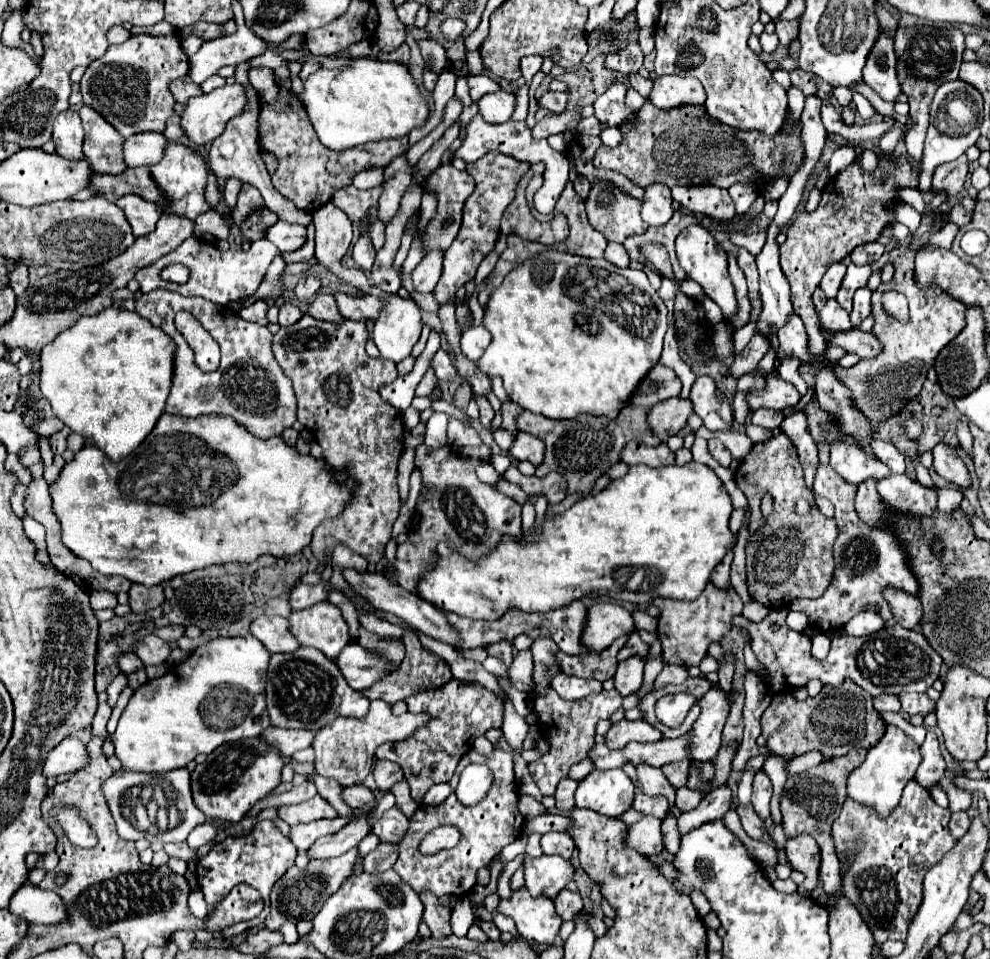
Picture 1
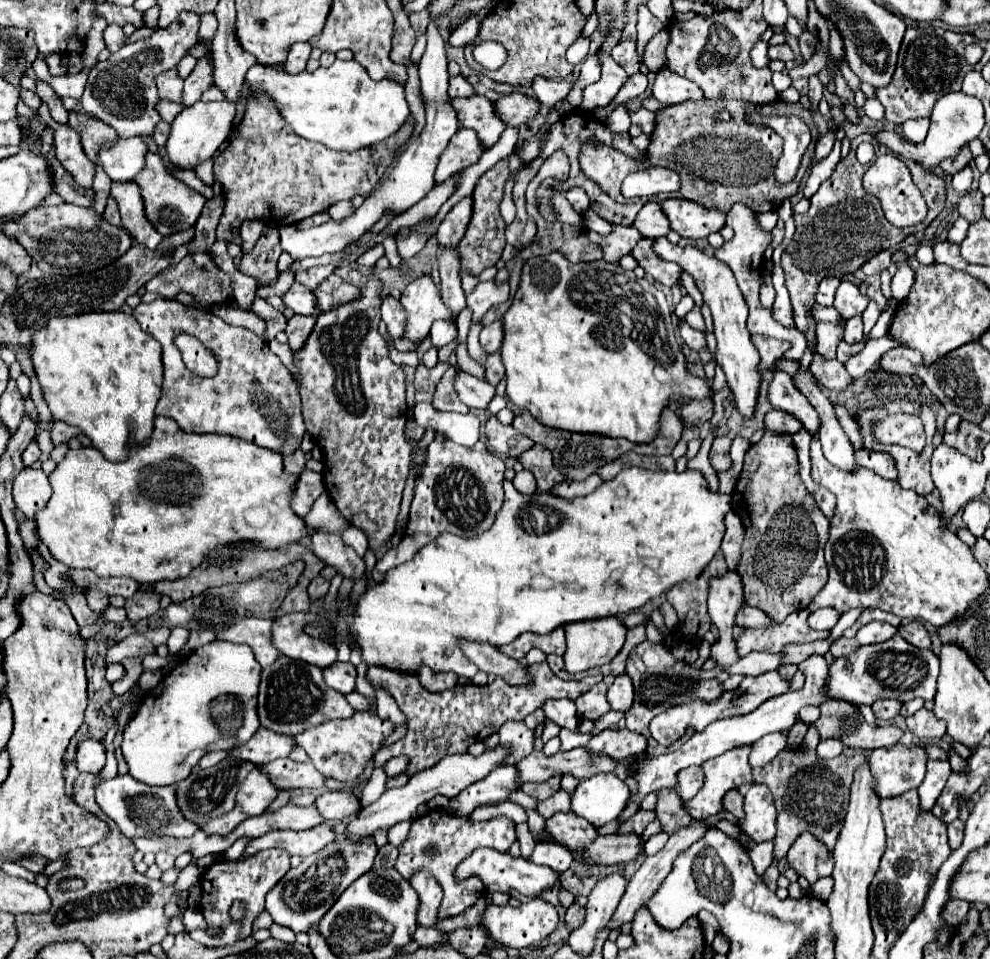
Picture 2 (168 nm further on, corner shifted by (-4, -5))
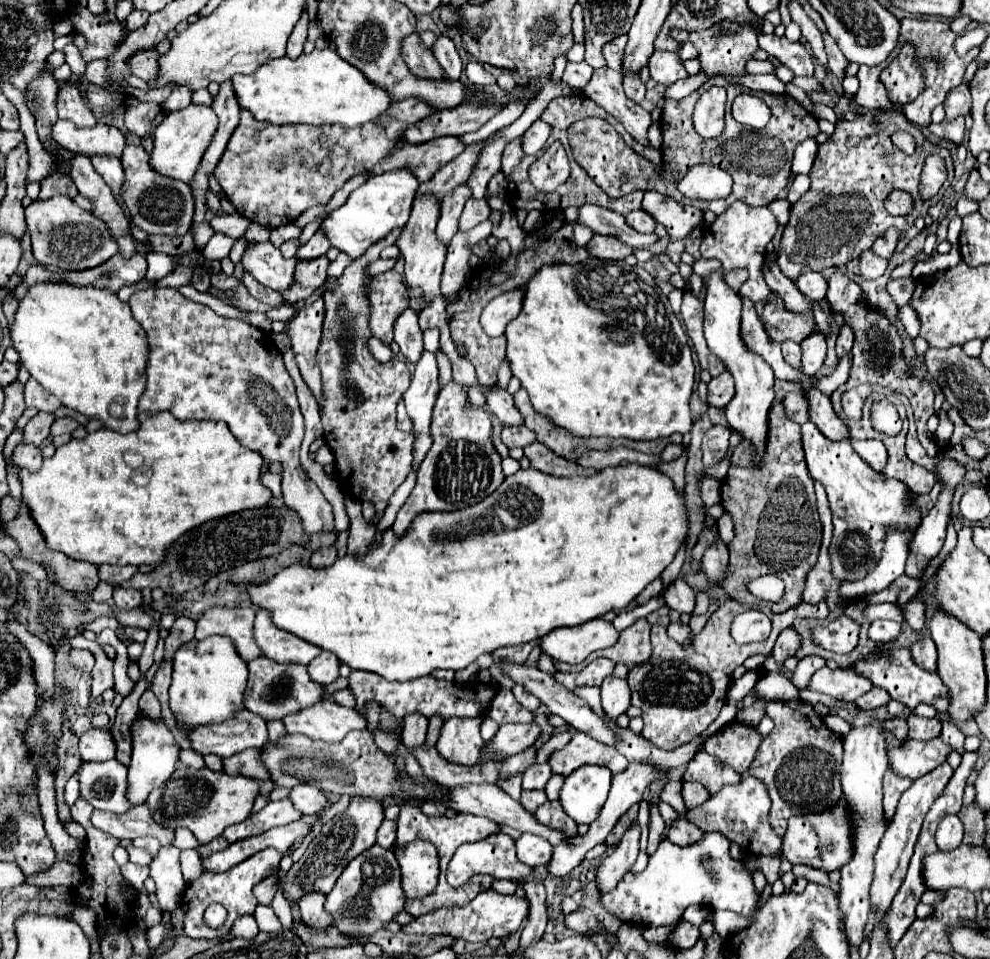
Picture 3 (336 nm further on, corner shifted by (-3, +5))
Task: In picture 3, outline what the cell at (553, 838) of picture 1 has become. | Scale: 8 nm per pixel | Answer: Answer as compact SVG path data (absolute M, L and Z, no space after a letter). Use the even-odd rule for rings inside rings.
M523 833L517 841L517 857L519 861L523 861L529 867L539 867L539 865L549 865L551 857L553 857L553 845L549 845L549 841L537 837L537 835L529 835Z

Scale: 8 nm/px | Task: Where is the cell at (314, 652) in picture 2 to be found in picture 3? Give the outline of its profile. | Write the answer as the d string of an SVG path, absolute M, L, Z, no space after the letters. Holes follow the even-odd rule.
M265 609L257 611L255 617L255 639L265 657L273 657L275 661L293 661L307 665L313 657L321 653L321 649L293 633L287 633L273 625L271 615Z

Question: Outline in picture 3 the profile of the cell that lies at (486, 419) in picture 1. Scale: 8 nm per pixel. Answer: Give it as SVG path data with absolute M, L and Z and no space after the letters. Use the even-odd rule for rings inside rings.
M513 425L513 427L503 427L501 431L501 441L511 449L511 447L525 447L535 441L535 433L527 429L525 425Z

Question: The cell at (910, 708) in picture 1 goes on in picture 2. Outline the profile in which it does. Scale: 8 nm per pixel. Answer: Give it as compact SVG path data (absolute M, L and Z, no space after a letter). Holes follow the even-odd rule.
M920 709L914 715L910 715L906 719L906 725L920 739L924 739L924 737L936 737L938 739L946 733L946 723L936 719L936 715L932 711L926 711L926 709Z

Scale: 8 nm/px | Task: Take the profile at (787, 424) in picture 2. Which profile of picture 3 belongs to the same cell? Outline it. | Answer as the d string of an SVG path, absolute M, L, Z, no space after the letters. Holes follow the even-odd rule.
M791 391L791 393L787 393L787 395L783 397L783 401L781 401L781 403L783 403L785 413L787 413L787 417L789 417L791 421L795 421L795 423L803 425L803 423L809 419L803 391Z

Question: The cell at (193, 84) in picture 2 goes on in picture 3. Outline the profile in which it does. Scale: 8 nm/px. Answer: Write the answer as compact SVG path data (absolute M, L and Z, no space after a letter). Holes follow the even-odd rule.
M177 85L173 89L173 93L169 95L169 99L163 103L169 111L177 111L177 109L185 109L191 103L191 95L193 91L187 85Z

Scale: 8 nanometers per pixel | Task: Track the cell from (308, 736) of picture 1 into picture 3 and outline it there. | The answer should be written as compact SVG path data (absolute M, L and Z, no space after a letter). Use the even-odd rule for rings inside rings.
M243 709L233 721L193 729L189 739L193 749L201 755L215 753L219 757L231 757L251 747L265 747L269 743L269 733L265 719Z

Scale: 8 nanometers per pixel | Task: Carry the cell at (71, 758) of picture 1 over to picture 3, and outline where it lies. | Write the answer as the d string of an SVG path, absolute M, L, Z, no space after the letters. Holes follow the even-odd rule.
M89 729L79 739L79 753L83 761L107 761L115 757L115 741L109 729Z

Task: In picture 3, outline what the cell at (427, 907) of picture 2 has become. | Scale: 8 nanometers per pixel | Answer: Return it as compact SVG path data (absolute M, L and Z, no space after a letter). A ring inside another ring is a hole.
M413 841L405 849L395 849L399 859L403 891L407 899L423 899L437 885L439 857L437 849L427 841Z

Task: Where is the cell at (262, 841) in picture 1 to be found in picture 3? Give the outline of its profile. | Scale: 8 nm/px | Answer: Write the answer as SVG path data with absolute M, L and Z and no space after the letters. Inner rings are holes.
M267 847L255 855L251 855L249 859L245 859L243 863L223 871L223 873L203 873L197 881L193 881L187 891L183 893L183 899L181 899L181 907L187 911L187 917L185 917L185 933L193 939L213 939L213 937L225 937L229 933L229 929L233 927L233 921L237 917L243 917L243 915L251 915L257 907L257 899L253 895L253 887L267 879L269 875L275 875L279 873L279 861L281 861L283 853L279 853L277 849L273 847ZM211 903L221 903L227 911L229 911L229 917L225 921L223 927L219 929L209 929L205 923L203 923L203 911L211 905Z

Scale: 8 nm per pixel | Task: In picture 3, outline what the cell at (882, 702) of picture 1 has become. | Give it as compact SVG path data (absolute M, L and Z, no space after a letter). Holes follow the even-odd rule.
M873 687L869 693L865 693L865 697L859 697L857 699L857 705L863 709L863 711L873 711L877 707L883 707L891 701L891 695L885 691L885 689L879 689L879 687Z

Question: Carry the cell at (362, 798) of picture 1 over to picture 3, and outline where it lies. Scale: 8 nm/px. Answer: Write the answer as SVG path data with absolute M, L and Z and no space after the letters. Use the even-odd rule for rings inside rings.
M297 785L291 789L289 797L291 797L293 805L297 805L297 809L301 809L303 815L319 815L325 807L331 805L325 791L321 791L319 787L313 787L313 785Z

